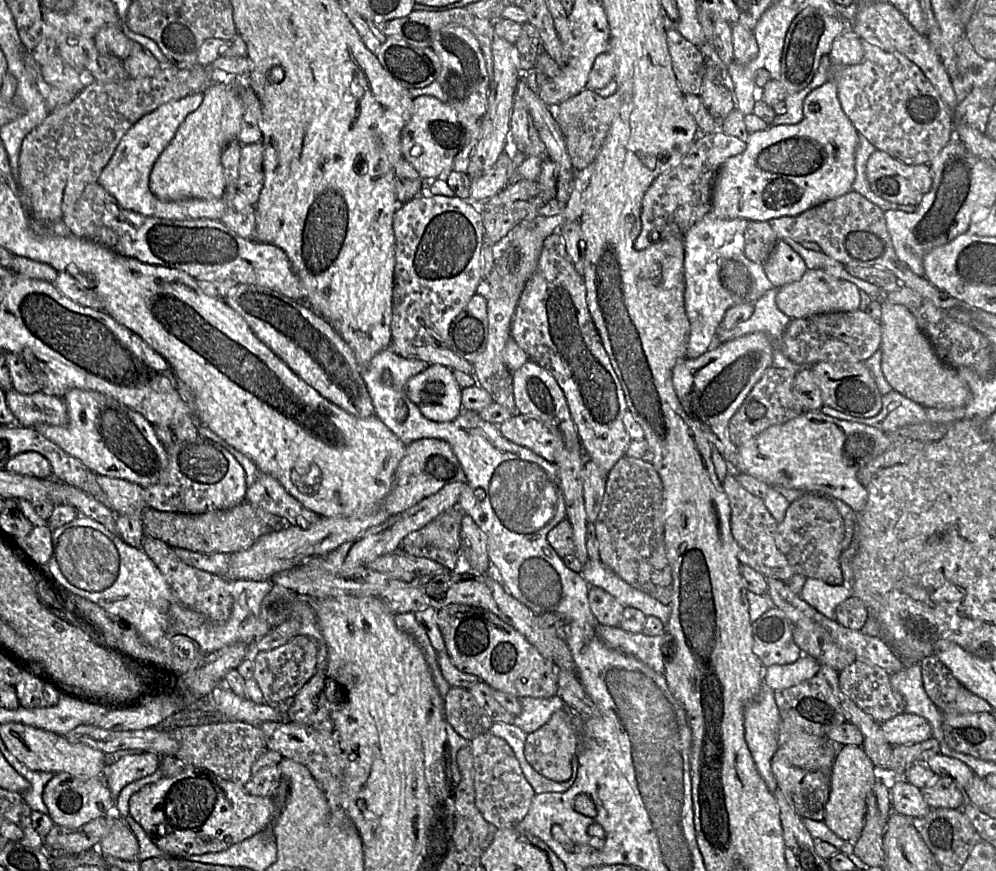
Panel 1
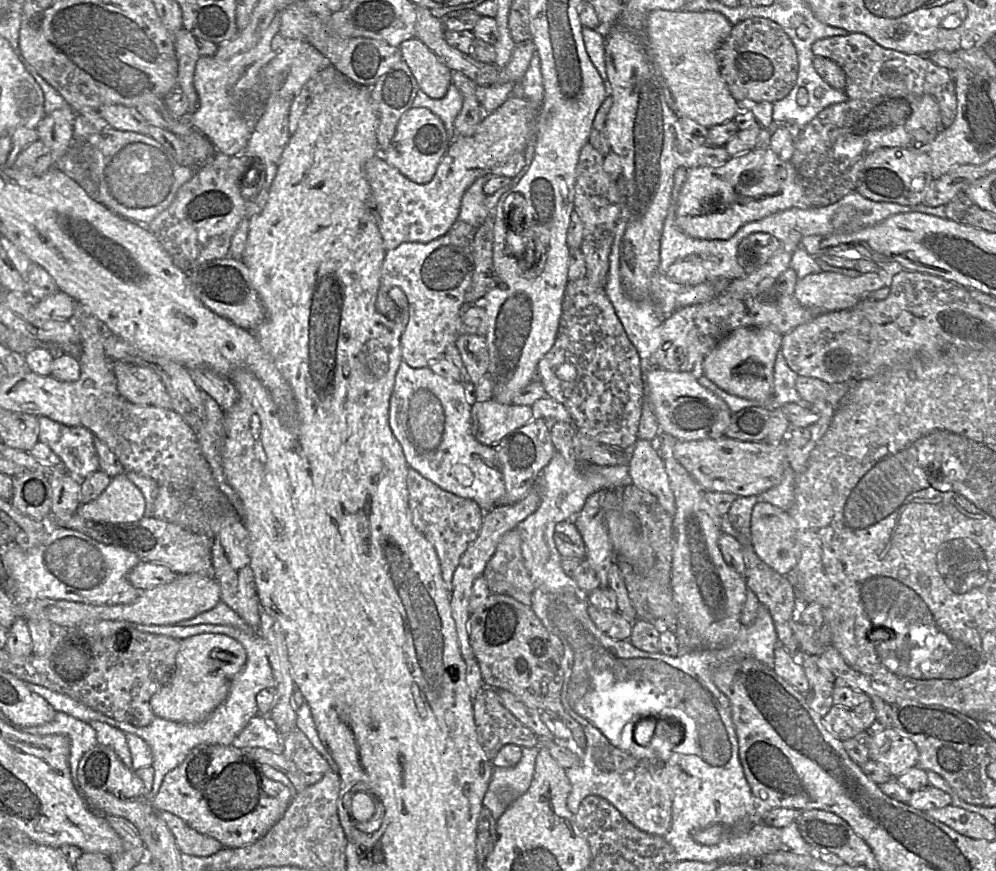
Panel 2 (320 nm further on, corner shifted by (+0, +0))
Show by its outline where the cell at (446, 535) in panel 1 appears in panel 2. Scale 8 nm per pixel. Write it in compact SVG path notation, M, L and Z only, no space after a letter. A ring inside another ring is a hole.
M517 528L505 533L488 561L484 573L491 593L507 594L522 591L531 594L534 585L521 551L521 537Z

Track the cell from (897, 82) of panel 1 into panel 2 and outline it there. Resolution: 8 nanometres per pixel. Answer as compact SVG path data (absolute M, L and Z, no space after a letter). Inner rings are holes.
M862 33L832 36L817 40L812 45L815 56L835 61L845 72L845 94L849 99L864 100L893 92L931 95L939 105L942 130L955 120L957 98L953 73L935 64L929 55L907 54L880 46Z

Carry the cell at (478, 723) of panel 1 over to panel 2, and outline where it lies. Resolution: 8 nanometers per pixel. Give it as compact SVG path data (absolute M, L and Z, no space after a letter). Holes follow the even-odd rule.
M485 687L473 699L473 714L478 741L491 761L506 744L540 746L540 738L505 708L496 689Z

